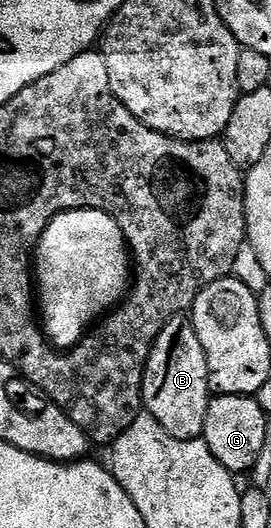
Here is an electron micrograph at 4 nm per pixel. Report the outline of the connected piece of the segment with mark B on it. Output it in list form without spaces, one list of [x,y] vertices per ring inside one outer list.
[[[185,322],[182,328],[176,328],[165,328],[157,338],[149,368],[145,371],[143,408],[175,438],[195,440],[204,433],[207,422],[211,399],[209,363],[192,323]]]

